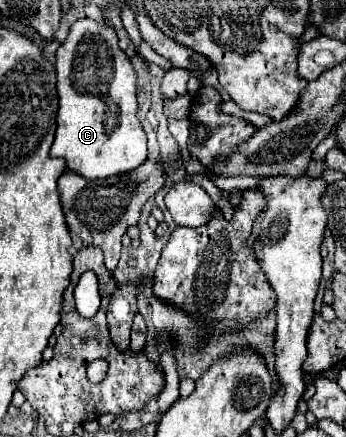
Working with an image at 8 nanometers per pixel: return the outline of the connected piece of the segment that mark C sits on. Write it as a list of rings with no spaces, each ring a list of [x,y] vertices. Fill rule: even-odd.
[[[91,18],[77,20],[55,56],[59,112],[51,156],[65,158],[67,170],[89,180],[109,178],[143,164],[147,136],[137,120],[137,76],[131,60],[117,46],[115,30]]]

